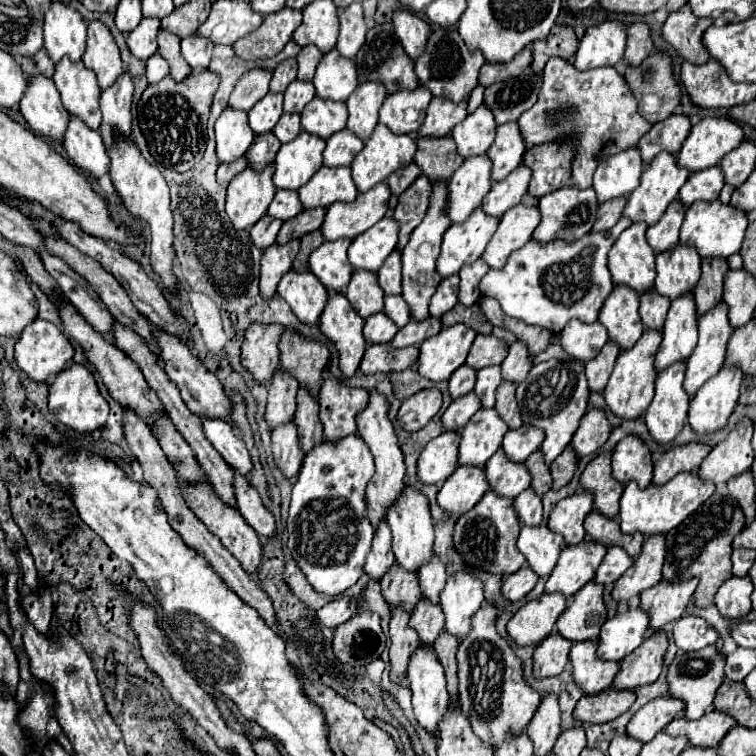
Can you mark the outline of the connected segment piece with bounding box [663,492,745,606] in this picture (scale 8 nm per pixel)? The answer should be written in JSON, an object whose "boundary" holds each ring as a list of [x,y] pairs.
{"boundary":[[[715,492],[697,512],[693,512],[681,526],[669,530],[667,536],[667,556],[663,566],[663,580],[683,582],[693,576],[699,578],[699,586],[693,594],[697,606],[711,606],[717,586],[731,576],[731,542],[735,534],[745,528],[745,514],[737,500],[729,494]]]}

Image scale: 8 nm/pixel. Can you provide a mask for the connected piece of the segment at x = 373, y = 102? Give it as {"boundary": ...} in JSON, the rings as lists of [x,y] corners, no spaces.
{"boundary":[[[365,82],[359,84],[353,96],[349,96],[349,120],[347,128],[355,132],[363,142],[371,136],[373,128],[377,126],[379,108],[385,102],[387,92],[381,82]]]}

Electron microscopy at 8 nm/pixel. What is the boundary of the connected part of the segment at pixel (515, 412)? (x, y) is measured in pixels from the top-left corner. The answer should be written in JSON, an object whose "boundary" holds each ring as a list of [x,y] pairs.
{"boundary":[[[501,382],[501,386],[497,388],[497,410],[501,414],[501,418],[507,422],[509,428],[517,428],[523,424],[521,420],[521,412],[515,400],[515,382]]]}

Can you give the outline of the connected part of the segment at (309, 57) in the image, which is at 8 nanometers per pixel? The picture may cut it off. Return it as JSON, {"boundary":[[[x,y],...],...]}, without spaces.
{"boundary":[[[313,44],[303,46],[301,52],[297,54],[297,62],[299,62],[299,74],[297,74],[297,78],[299,80],[311,80],[313,74],[315,74],[317,64],[321,60],[321,56],[323,56],[323,52],[317,46],[313,46]]]}

